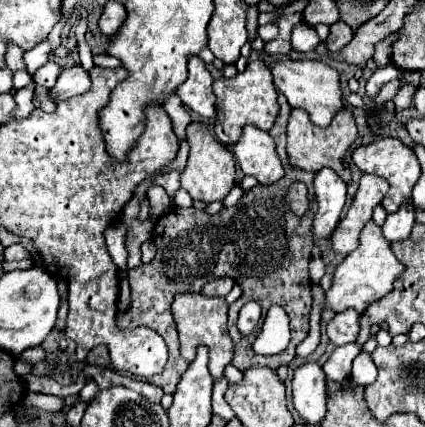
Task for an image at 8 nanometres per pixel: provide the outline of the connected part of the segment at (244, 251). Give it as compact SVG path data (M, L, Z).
M278 93L278 105L280 105L280 115L274 127L270 129L270 135L276 141L276 151L284 164L286 175L278 183L272 183L268 187L266 185L252 187L242 195L242 199L234 207L222 207L220 213L216 215L206 215L202 209L194 207L188 209L176 207L166 215L158 217L158 221L154 223L154 239L152 239L156 245L156 257L152 259L152 263L128 271L128 281L132 287L130 309L120 311L116 315L116 325L118 327L146 325L164 337L170 349L170 359L164 371L152 377L152 383L162 387L164 393L174 393L176 383L188 369L188 363L180 355L178 331L172 317L172 301L178 293L200 293L200 289L208 281L214 281L218 277L230 277L242 287L242 297L232 305L232 319L228 319L228 331L234 341L232 365L240 371L246 371L256 365L270 365L270 363L276 365L276 361L280 361L274 357L256 355L252 351L252 337L240 337L236 333L236 317L246 301L250 299L260 301L264 305L262 313L266 313L274 303L286 309L292 331L292 343L284 351L288 355L286 363L294 359L296 345L304 341L308 335L308 317L312 307L312 285L310 285L308 265L312 261L312 247L314 247L310 225L314 219L316 203L312 201L310 209L300 217L290 209L286 193L294 181L302 181L306 187L312 187L314 175L290 165L286 153L286 123L290 119L292 107L288 105L282 93Z

